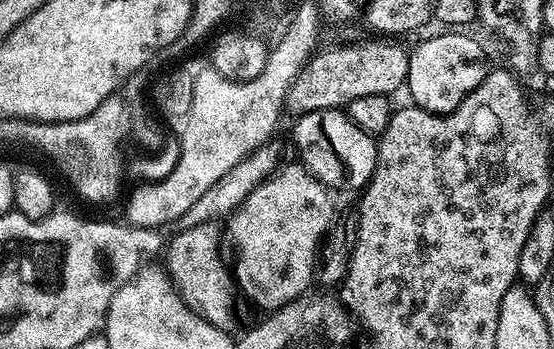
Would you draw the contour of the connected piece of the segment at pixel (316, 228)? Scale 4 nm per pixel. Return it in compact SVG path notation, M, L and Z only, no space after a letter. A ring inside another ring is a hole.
M287 163L274 175L256 186L229 217L230 236L238 247L238 266L234 268L237 285L252 296L267 313L277 312L289 300L307 291L316 276L316 261L320 245L331 227L334 216L334 200L331 189L319 182L301 163Z

